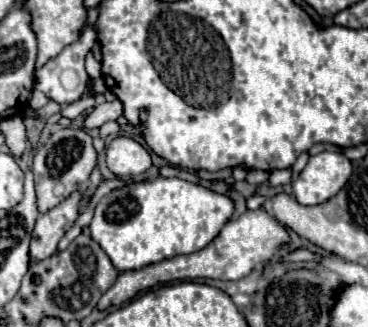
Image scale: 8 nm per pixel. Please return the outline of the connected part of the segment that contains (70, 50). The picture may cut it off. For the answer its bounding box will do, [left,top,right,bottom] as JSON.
[34,27,96,105]

